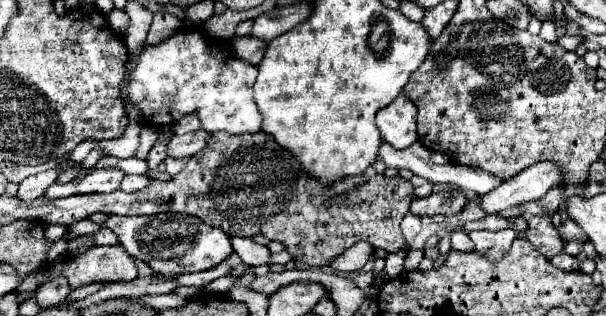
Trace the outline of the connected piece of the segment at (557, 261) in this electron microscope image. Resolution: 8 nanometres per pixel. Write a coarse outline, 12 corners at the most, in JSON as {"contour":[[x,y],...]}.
{"contour":[[566,252],[550,260],[556,268],[578,270],[578,260]]}

